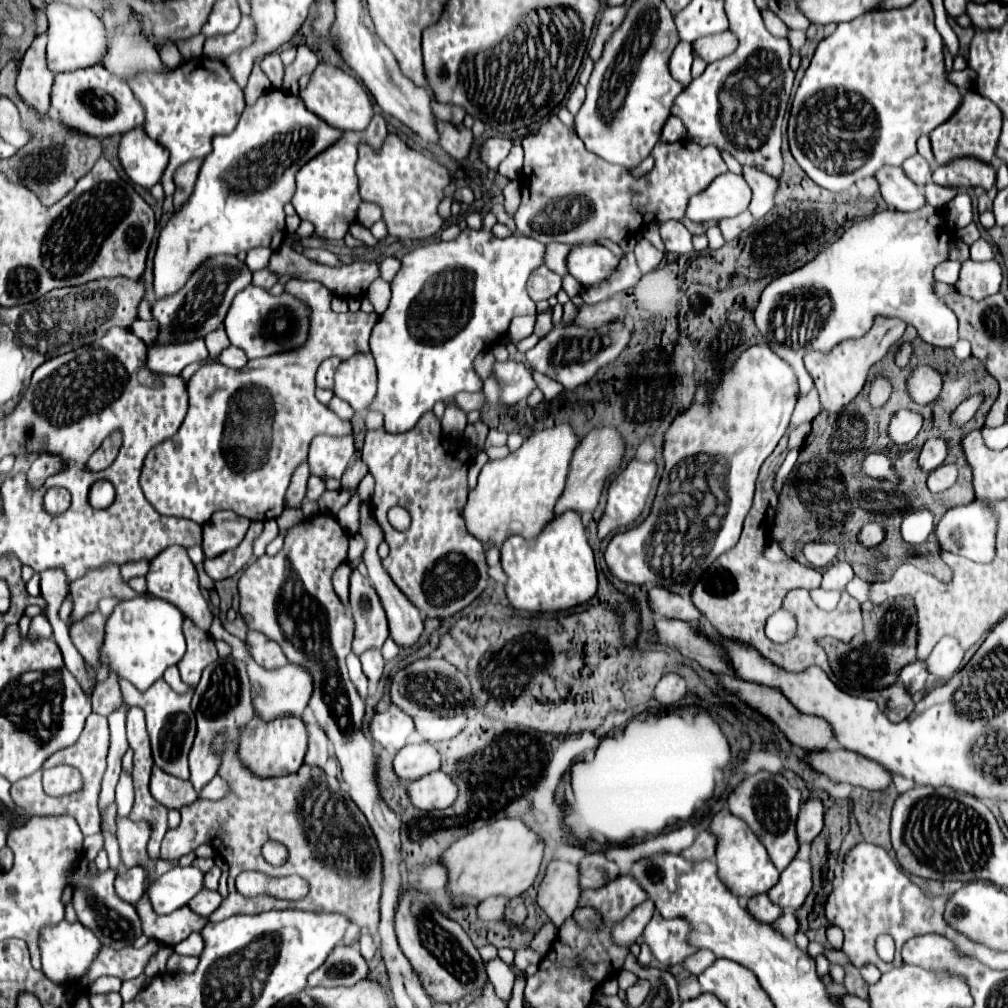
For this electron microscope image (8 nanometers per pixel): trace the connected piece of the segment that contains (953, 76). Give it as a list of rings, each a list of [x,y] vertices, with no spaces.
[[[966,68],[966,70],[962,70],[962,72],[950,72],[948,78],[950,78],[960,90],[968,90],[968,88],[972,86],[974,78],[976,78],[976,72],[972,72],[970,68]]]

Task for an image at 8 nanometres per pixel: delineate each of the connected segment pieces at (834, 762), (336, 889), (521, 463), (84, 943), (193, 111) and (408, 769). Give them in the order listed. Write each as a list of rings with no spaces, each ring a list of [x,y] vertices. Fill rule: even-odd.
[[[844,748],[808,752],[804,754],[804,762],[816,772],[826,774],[832,782],[848,782],[866,790],[886,790],[892,780],[892,774],[878,762]]]
[[[228,744],[224,758],[222,758],[222,766],[218,770],[220,778],[228,784],[230,792],[222,798],[222,800],[204,800],[198,798],[196,802],[184,806],[182,812],[182,822],[178,828],[168,830],[164,840],[162,840],[162,856],[164,860],[178,860],[180,856],[194,852],[196,846],[200,844],[210,844],[216,848],[216,852],[226,860],[226,864],[230,866],[230,880],[228,880],[228,888],[230,888],[230,896],[228,900],[224,900],[220,907],[212,912],[212,916],[208,916],[210,922],[220,922],[226,920],[230,916],[236,914],[262,914],[268,910],[284,910],[284,908],[298,908],[298,910],[308,910],[308,912],[338,912],[348,916],[348,920],[360,928],[366,928],[372,936],[376,936],[378,932],[378,920],[380,920],[380,888],[382,888],[382,856],[380,856],[380,848],[376,844],[376,838],[364,818],[364,814],[360,812],[360,808],[354,804],[354,800],[348,796],[348,792],[340,790],[340,782],[338,780],[328,780],[328,776],[324,774],[322,768],[316,766],[302,766],[296,774],[285,776],[276,776],[276,778],[258,778],[258,776],[250,774],[238,760],[236,760],[236,744]],[[268,840],[276,840],[288,846],[288,862],[280,868],[270,866],[262,854],[260,848],[264,842]],[[248,870],[256,870],[262,872],[270,878],[280,878],[280,876],[290,876],[290,874],[298,874],[302,878],[306,878],[310,882],[310,894],[304,900],[298,902],[290,902],[290,900],[278,900],[274,896],[262,894],[262,896],[252,896],[246,898],[242,896],[234,882],[236,876],[240,872],[248,872]]]
[[[558,426],[530,436],[508,458],[484,464],[478,482],[474,490],[468,492],[464,504],[464,522],[468,524],[468,530],[472,530],[484,546],[492,542],[498,548],[514,534],[536,538],[546,522],[554,518],[554,504],[564,490],[568,464],[576,446],[578,438],[572,428]]]
[[[62,920],[56,926],[48,926],[40,934],[40,950],[42,950],[42,972],[56,984],[72,984],[86,976],[92,960],[100,954],[100,940],[94,936],[92,930],[82,926],[80,922],[66,922]]]
[[[208,58],[188,60],[168,74],[140,74],[128,84],[144,108],[144,130],[170,152],[170,162],[160,184],[164,194],[172,196],[174,170],[192,158],[206,158],[212,150],[212,138],[234,130],[244,110],[244,96],[226,66],[218,60],[210,62]]]
[[[428,742],[408,744],[396,754],[392,766],[396,776],[400,776],[400,780],[412,782],[416,778],[422,778],[424,774],[430,774],[432,770],[438,770],[440,754]]]

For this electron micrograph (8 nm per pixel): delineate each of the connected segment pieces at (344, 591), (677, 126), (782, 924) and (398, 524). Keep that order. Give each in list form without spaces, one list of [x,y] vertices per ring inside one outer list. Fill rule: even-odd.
[[[344,562],[344,564],[338,566],[338,570],[334,572],[334,578],[332,578],[334,590],[342,598],[344,604],[348,604],[348,580],[350,580],[350,574],[352,574],[352,568],[350,568],[350,564]]]
[[[668,120],[666,126],[664,126],[664,130],[662,130],[662,140],[670,144],[670,142],[678,142],[682,138],[686,138],[684,124],[680,120]]]
[[[786,910],[780,920],[772,922],[772,928],[776,928],[776,932],[784,932],[784,936],[792,938],[794,932],[798,932],[798,920],[794,916],[794,910]]]
[[[395,506],[389,510],[388,520],[391,526],[398,531],[406,531],[411,523],[408,511],[401,506]]]

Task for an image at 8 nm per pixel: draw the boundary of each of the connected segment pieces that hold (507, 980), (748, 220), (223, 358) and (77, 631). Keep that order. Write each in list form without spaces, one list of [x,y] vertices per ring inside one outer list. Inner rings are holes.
[[[500,958],[492,960],[488,966],[488,978],[496,988],[496,994],[508,1004],[508,1000],[512,998],[512,986],[514,986],[515,975],[508,964],[504,963]]]
[[[746,210],[746,212],[742,212],[742,214],[734,216],[734,218],[724,218],[724,220],[720,220],[720,222],[718,222],[718,228],[720,228],[724,240],[734,240],[742,230],[750,228],[752,222],[754,222],[754,218],[752,218],[752,214]]]
[[[228,346],[228,348],[220,354],[220,358],[216,358],[214,362],[220,362],[220,364],[232,366],[232,368],[240,368],[240,366],[244,366],[244,364],[248,362],[248,358],[246,358],[246,354],[244,354],[240,348]]]
[[[98,610],[84,616],[82,620],[76,620],[70,626],[70,638],[74,642],[74,646],[78,648],[78,652],[84,656],[84,660],[94,666],[96,664],[96,652],[98,652],[98,644],[102,642],[102,632],[104,632],[104,620],[106,616],[102,616]]]

